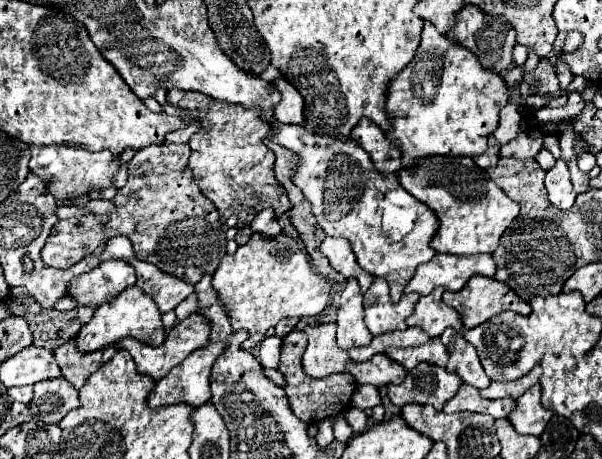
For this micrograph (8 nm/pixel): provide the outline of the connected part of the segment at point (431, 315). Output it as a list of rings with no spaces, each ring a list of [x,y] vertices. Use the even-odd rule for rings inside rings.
[[[435,289],[433,293],[421,297],[419,303],[415,305],[413,315],[407,319],[407,325],[409,327],[421,327],[431,337],[439,337],[447,327],[451,327],[459,333],[463,327],[461,317],[455,309],[451,309],[447,303],[441,301],[443,291],[445,289]]]

